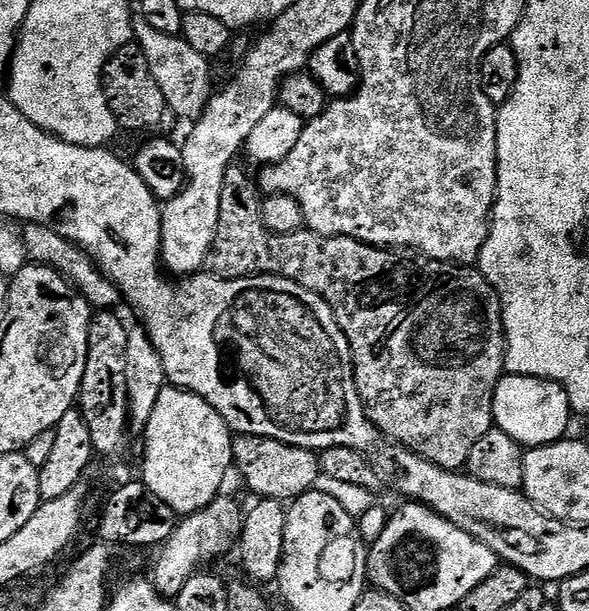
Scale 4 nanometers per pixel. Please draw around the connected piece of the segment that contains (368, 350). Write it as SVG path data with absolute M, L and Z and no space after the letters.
M228 182L222 190L220 199L220 213L218 214L218 228L214 234L212 249L208 255L206 265L207 271L217 280L248 280L252 276L281 276L284 280L289 280L292 284L297 284L303 293L302 299L308 305L316 320L328 332L329 336L339 338L348 347L348 352L352 355L352 368L350 364L350 380L354 385L354 396L360 399L360 404L364 407L363 415L368 423L375 429L381 437L389 436L394 443L400 444L401 449L407 450L426 463L430 463L435 468L443 469L445 472L460 472L465 467L470 458L470 450L474 450L474 445L488 432L493 431L494 421L492 419L492 407L494 406L494 390L498 386L501 376L505 375L506 365L504 354L506 345L504 333L490 317L484 313L484 308L468 292L463 292L460 288L435 288L432 284L420 280L416 272L411 272L408 268L403 268L400 264L395 264L391 260L387 251L373 248L371 244L363 244L361 240L350 240L345 236L322 237L316 232L301 230L291 232L285 236L273 236L267 232L264 224L260 221L260 204L255 200L258 196L257 189L248 184L233 184Z

